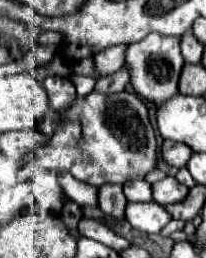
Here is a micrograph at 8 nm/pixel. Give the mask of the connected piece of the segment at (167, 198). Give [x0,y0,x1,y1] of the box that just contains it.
[151,176,189,206]

